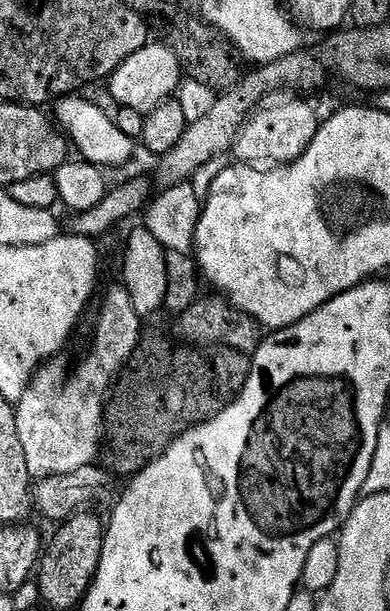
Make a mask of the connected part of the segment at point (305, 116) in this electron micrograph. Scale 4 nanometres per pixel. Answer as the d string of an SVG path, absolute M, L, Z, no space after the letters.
M280 98L277 104L265 103L248 117L244 128L238 134L234 156L237 161L253 166L279 166L292 164L314 142L314 134L320 129L321 117L316 117L316 112L307 104L304 98Z

